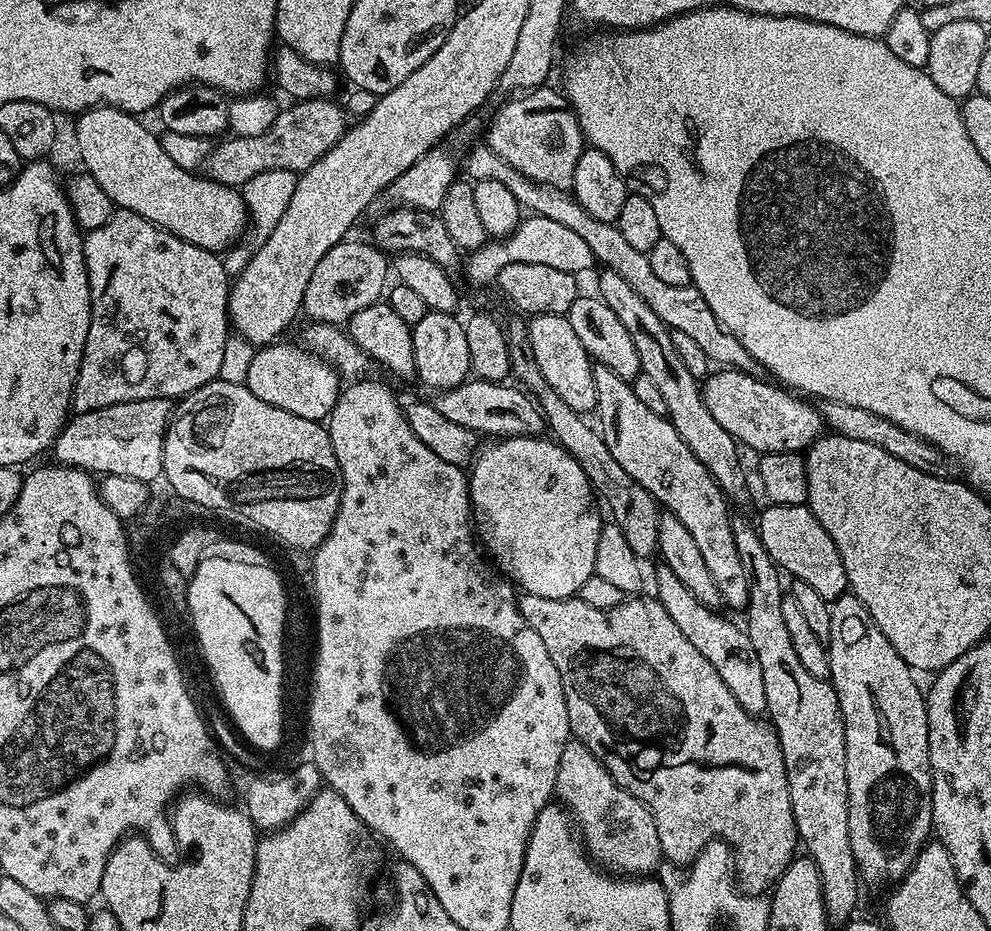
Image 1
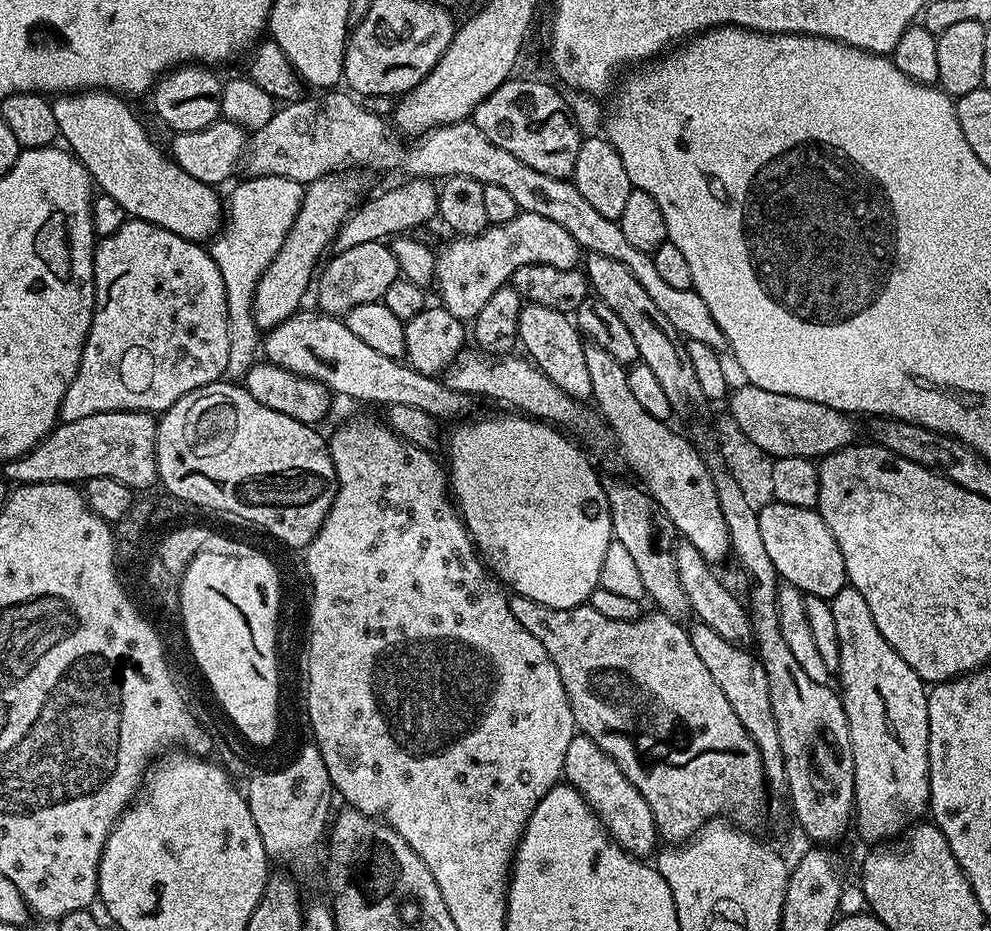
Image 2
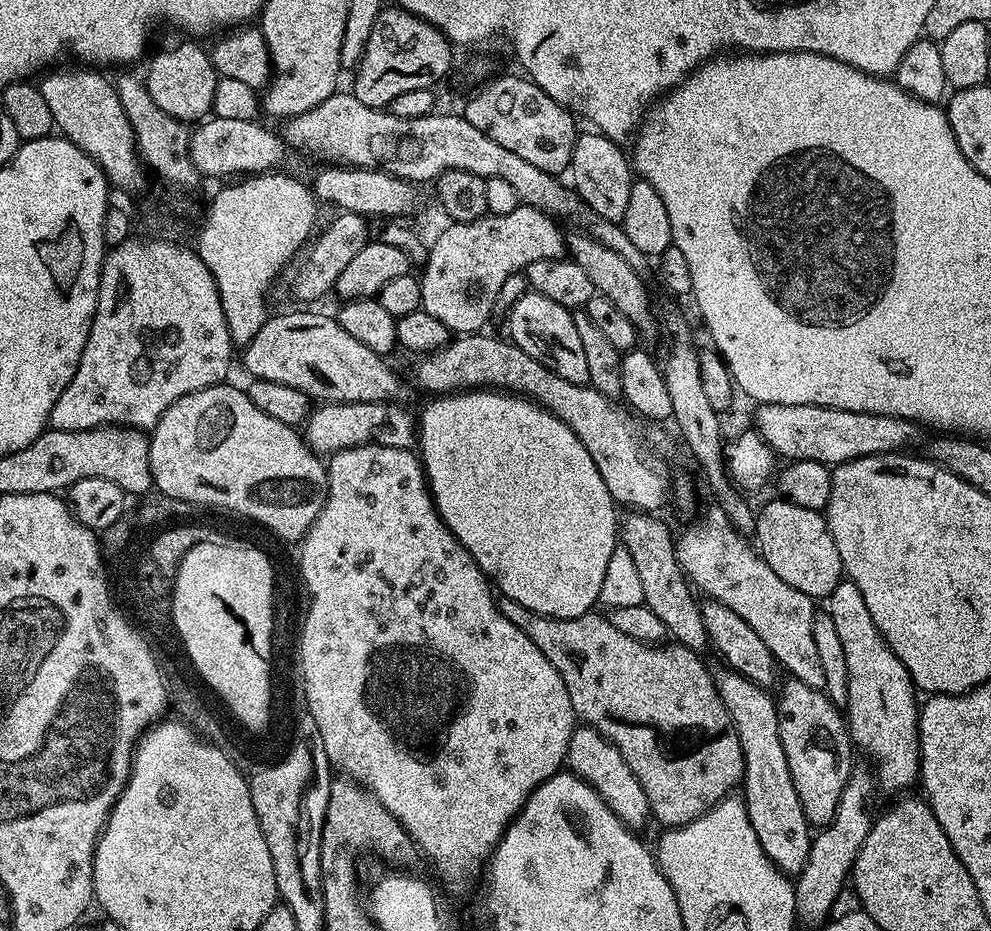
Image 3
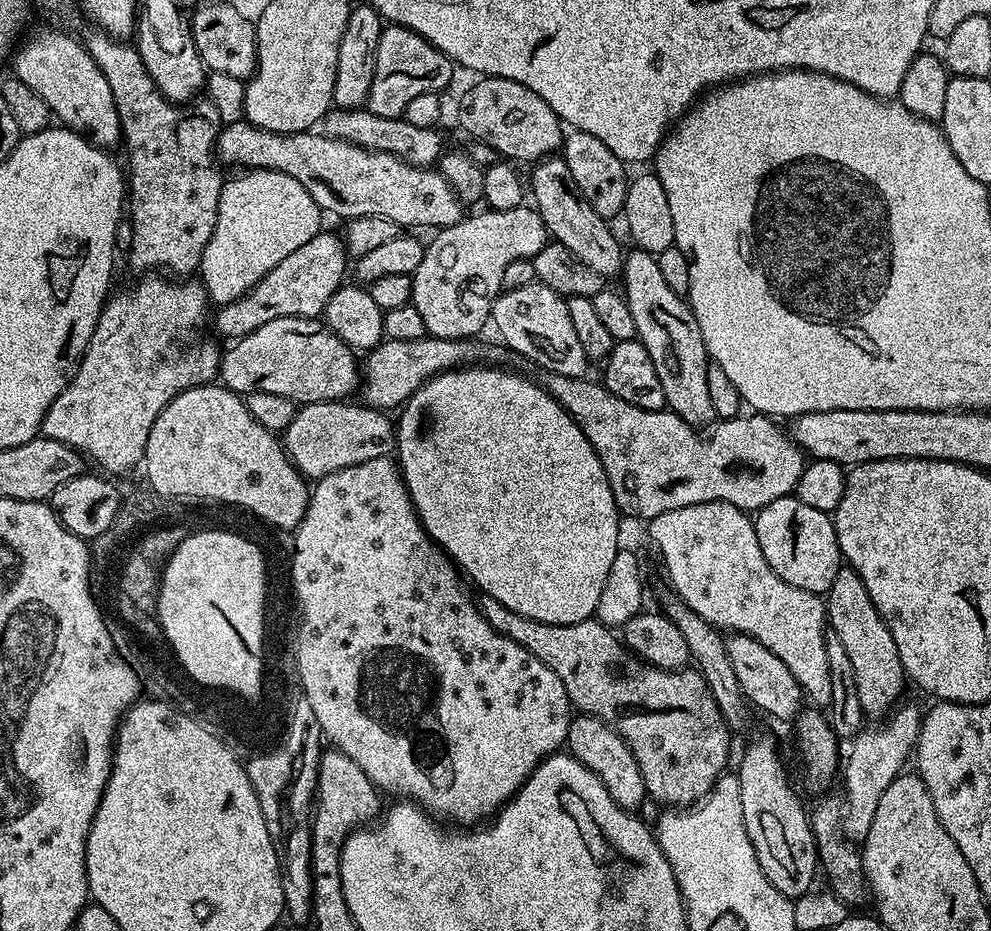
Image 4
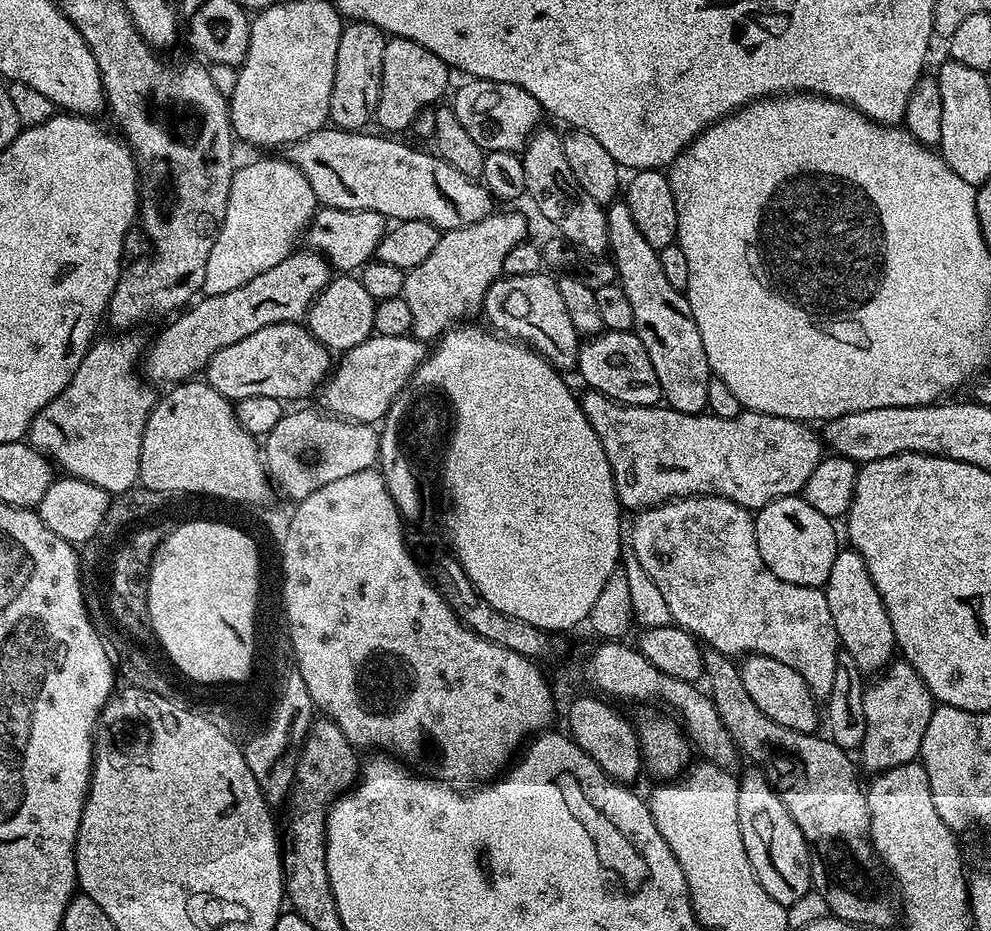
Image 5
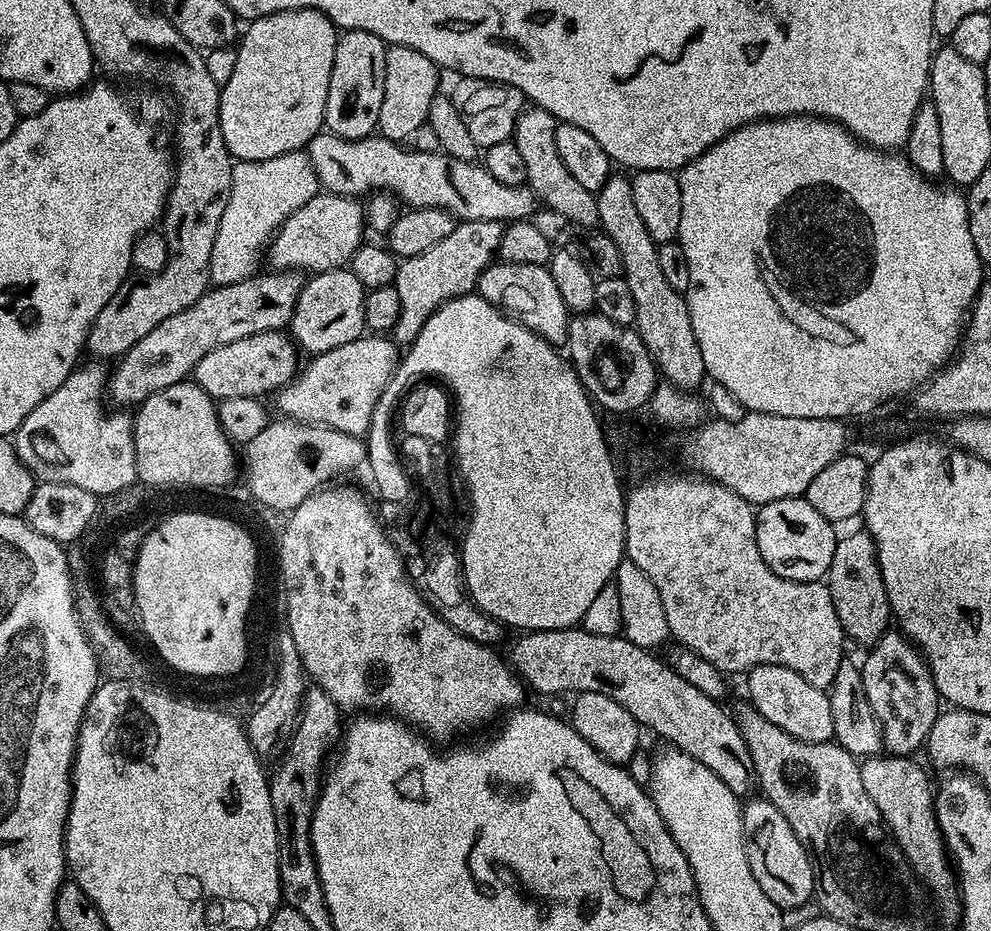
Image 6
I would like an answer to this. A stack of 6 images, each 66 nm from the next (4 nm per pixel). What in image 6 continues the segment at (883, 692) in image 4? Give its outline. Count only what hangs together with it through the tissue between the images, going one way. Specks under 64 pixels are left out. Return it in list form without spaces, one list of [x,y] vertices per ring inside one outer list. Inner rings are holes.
[[[859,531],[837,539],[826,583],[834,598],[834,610],[838,610],[838,622],[844,627],[845,637],[849,641],[857,640],[863,646],[871,646],[883,632],[889,631],[892,608],[888,605],[882,570],[878,566],[876,543],[867,531]]]

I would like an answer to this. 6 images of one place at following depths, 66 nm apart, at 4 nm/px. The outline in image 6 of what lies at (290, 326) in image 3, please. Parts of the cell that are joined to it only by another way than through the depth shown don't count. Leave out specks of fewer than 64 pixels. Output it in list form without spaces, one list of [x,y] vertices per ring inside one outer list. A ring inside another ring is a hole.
[[[283,331],[254,334],[250,338],[218,346],[218,350],[210,350],[210,354],[202,354],[191,379],[217,402],[226,398],[264,398],[267,392],[279,392],[296,377],[296,352],[298,345],[295,339]]]

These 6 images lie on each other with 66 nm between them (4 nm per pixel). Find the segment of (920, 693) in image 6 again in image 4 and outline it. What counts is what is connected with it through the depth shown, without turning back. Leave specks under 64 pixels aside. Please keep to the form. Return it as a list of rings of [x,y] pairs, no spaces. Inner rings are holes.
[[[901,703],[899,706],[887,713],[879,722],[869,723],[861,727],[851,741],[852,753],[847,753],[842,764],[842,776],[844,772],[844,800],[842,799],[842,832],[852,842],[863,842],[870,834],[870,826],[874,822],[874,810],[878,810],[878,798],[882,798],[886,786],[894,782],[896,776],[905,771],[904,763],[909,763],[910,757],[916,751],[916,739],[920,733],[920,721],[922,719],[921,709],[916,709],[912,704]]]

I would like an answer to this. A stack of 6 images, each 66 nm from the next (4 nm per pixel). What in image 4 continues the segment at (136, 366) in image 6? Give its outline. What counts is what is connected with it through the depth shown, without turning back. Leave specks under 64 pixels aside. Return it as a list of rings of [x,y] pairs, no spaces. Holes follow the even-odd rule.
[[[321,230],[314,238],[310,238],[310,242],[305,242],[302,246],[298,246],[298,250],[292,251],[288,257],[282,258],[282,262],[278,262],[278,266],[274,266],[274,270],[270,270],[270,274],[262,277],[251,292],[242,298],[231,300],[228,304],[219,305],[217,312],[220,313],[216,316],[216,328],[222,335],[229,336],[229,341],[235,342],[241,336],[258,330],[258,326],[262,326],[266,322],[274,322],[274,318],[310,318],[315,320],[323,313],[332,295],[345,283],[344,271],[347,268],[349,271],[350,257],[344,247],[343,239],[337,233],[335,236],[328,230]]]

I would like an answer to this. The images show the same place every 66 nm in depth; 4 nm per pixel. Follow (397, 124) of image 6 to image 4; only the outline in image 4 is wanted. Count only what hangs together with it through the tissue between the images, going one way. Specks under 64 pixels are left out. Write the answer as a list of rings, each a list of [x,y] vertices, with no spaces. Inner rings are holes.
[[[388,24],[378,38],[377,62],[373,81],[366,101],[367,111],[378,114],[378,118],[403,117],[406,106],[414,98],[431,92],[443,93],[452,80],[454,65],[446,54],[442,54],[430,41],[402,24]]]

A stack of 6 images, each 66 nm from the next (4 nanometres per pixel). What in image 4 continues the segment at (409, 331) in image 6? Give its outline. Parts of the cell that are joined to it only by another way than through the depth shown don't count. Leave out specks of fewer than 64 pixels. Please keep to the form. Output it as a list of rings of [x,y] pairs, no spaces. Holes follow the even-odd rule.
[[[521,206],[514,210],[494,212],[483,210],[477,216],[465,215],[449,228],[439,229],[431,241],[427,241],[422,262],[418,262],[412,273],[411,303],[422,314],[422,322],[429,336],[447,340],[466,340],[481,335],[484,327],[489,327],[492,307],[504,288],[502,270],[515,260],[530,260],[550,243],[547,226],[542,222],[539,212],[532,206]]]

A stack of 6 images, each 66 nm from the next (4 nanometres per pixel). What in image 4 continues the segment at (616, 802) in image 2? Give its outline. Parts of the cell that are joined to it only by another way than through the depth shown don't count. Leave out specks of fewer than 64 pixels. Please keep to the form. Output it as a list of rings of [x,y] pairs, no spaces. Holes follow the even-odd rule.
[[[573,715],[571,722],[568,723],[566,748],[570,755],[578,758],[578,762],[582,762],[582,766],[586,766],[600,779],[602,786],[606,786],[610,798],[614,798],[614,802],[618,802],[623,808],[639,809],[639,804],[646,800],[642,770],[638,770],[638,762],[634,762],[630,746],[626,746],[626,742],[616,729],[597,716]]]

